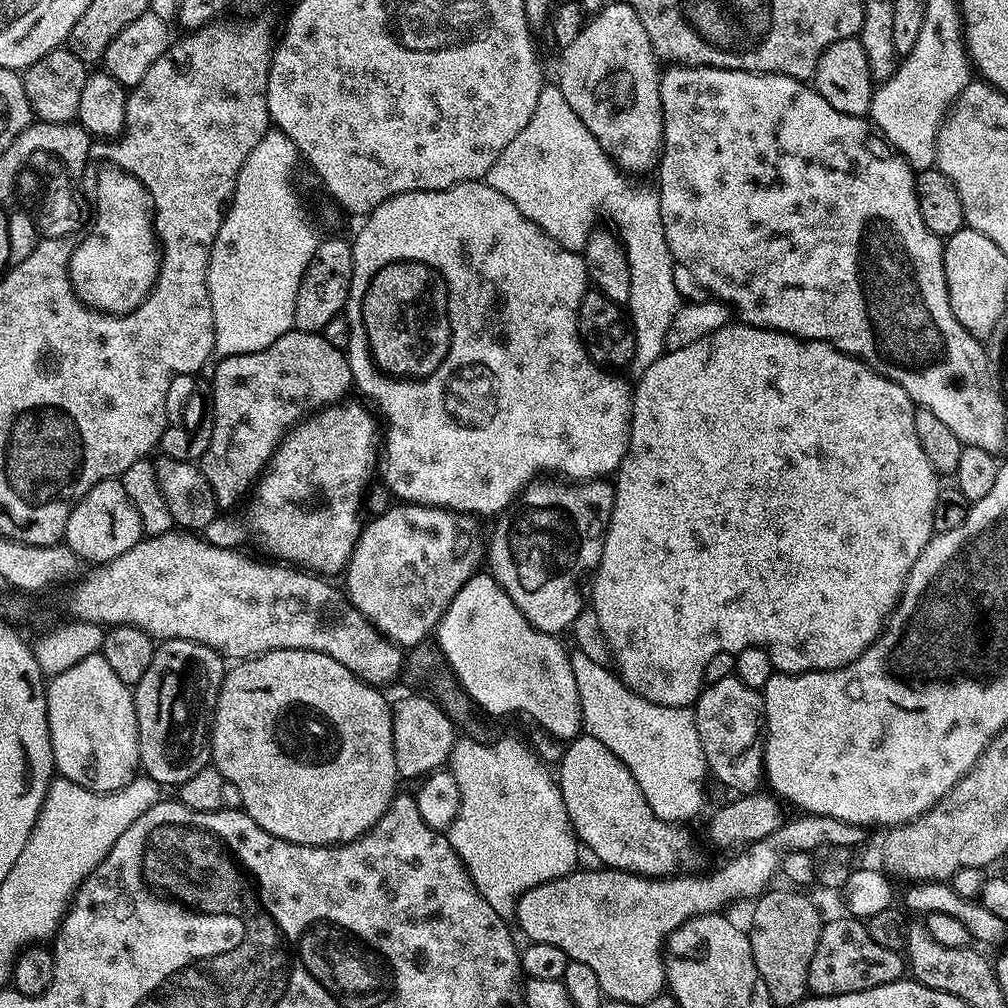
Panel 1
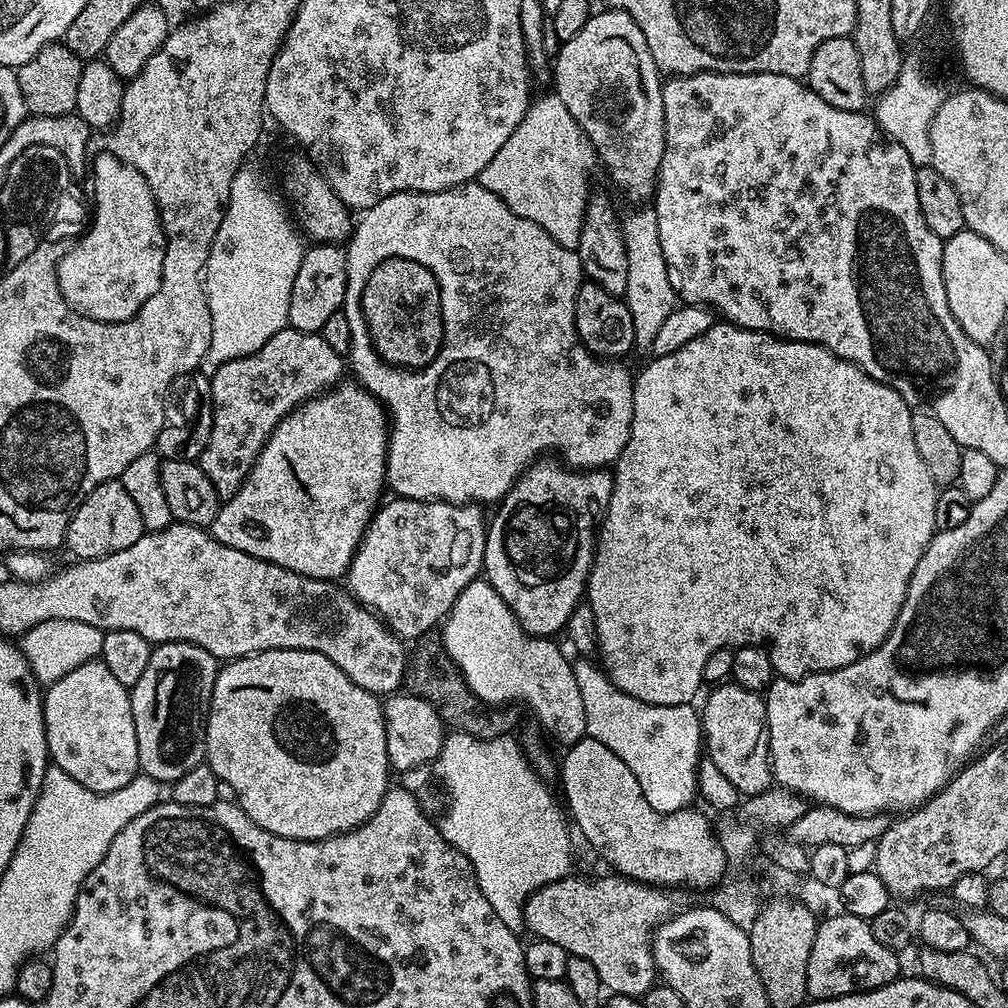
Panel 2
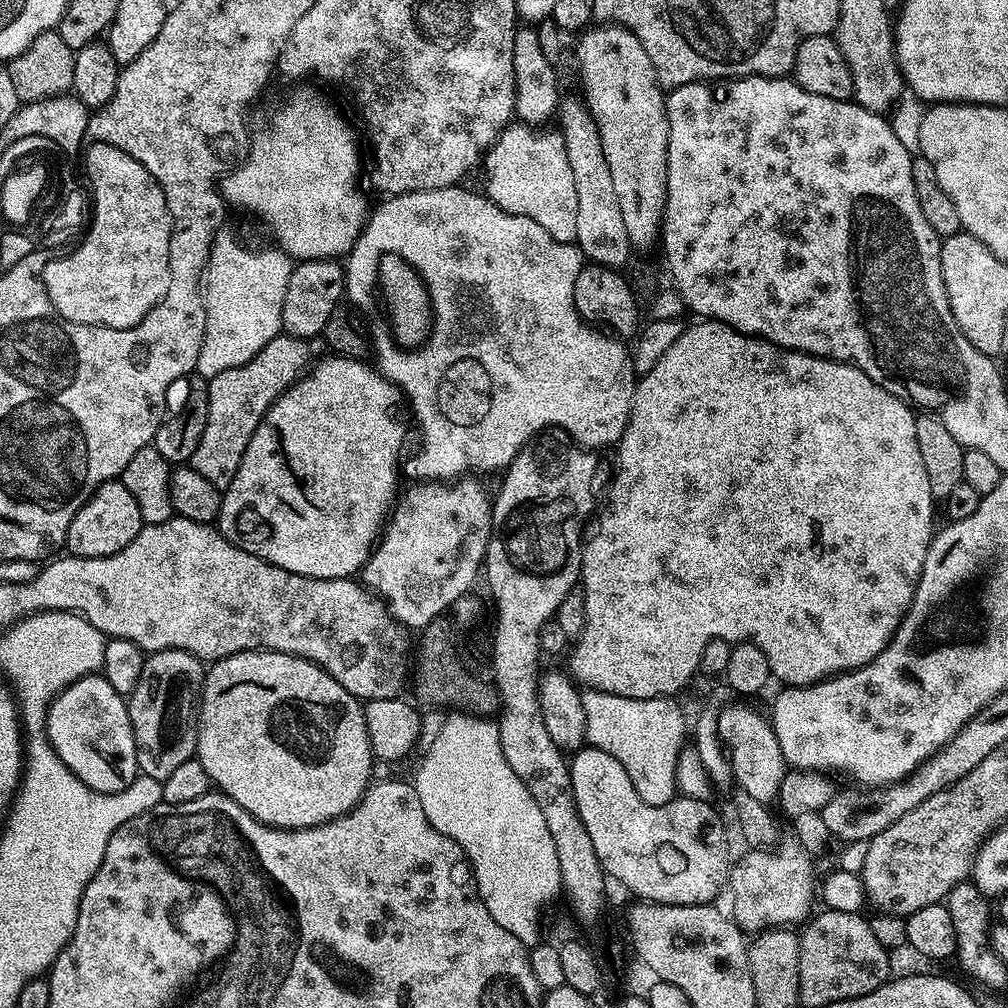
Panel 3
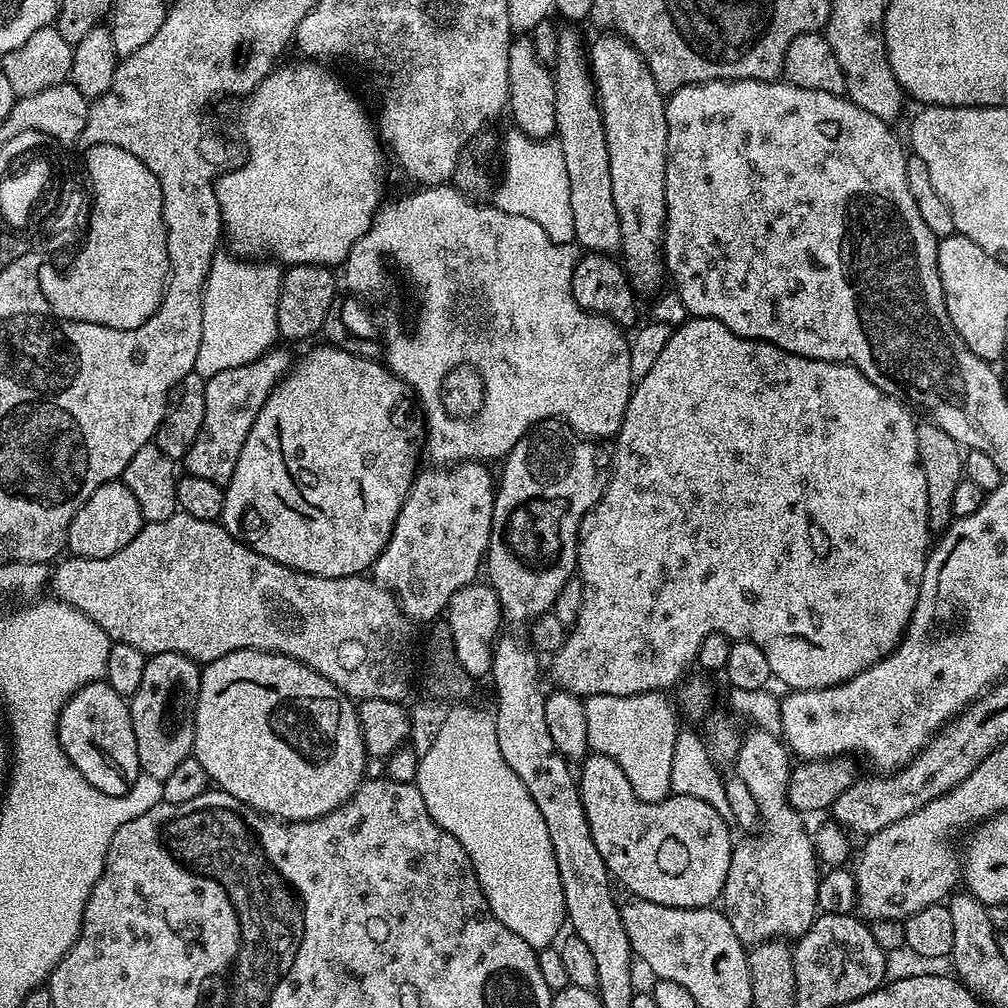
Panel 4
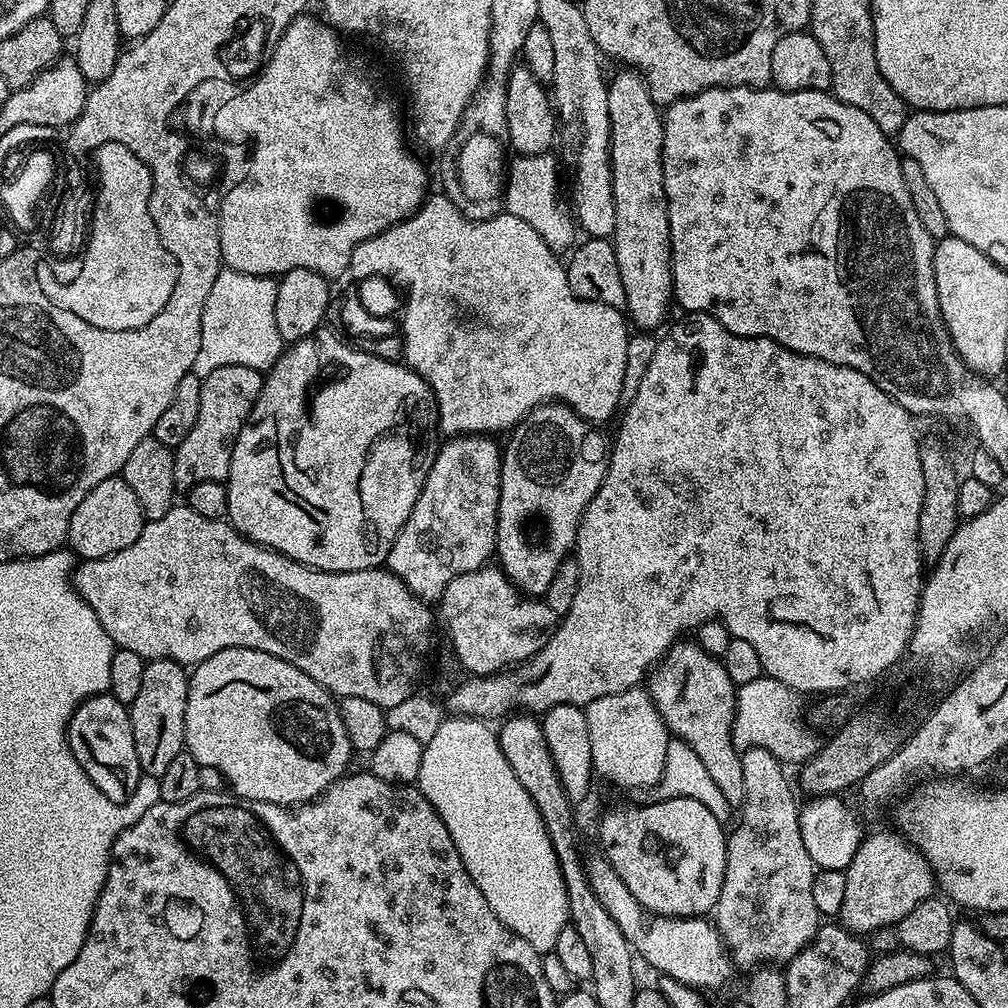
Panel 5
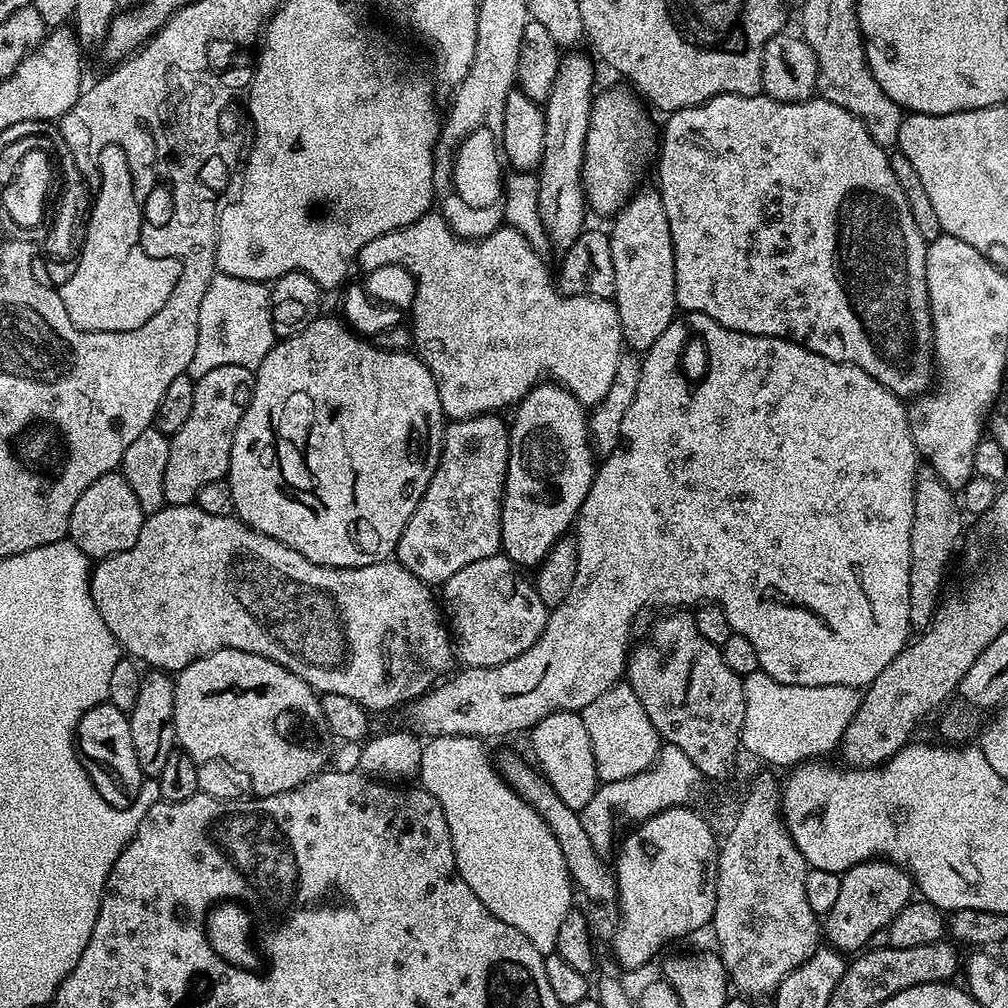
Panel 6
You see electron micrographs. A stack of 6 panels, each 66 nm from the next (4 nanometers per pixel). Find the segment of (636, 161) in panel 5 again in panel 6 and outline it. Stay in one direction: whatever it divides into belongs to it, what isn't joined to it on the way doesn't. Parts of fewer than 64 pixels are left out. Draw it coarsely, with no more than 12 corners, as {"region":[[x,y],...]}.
{"region":[[656,190],[613,220],[614,303],[643,354],[678,316],[670,222]]}

